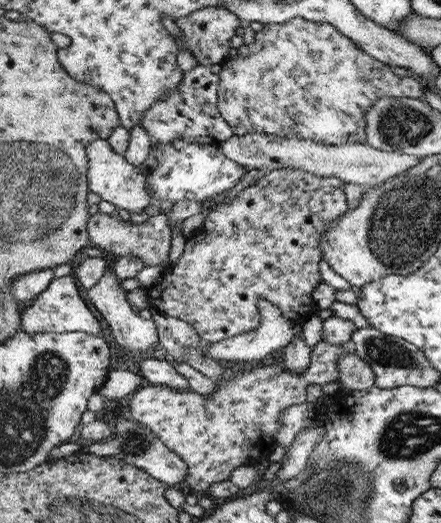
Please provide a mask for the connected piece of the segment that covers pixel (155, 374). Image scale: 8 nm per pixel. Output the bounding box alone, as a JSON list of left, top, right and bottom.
[140,358,192,391]

